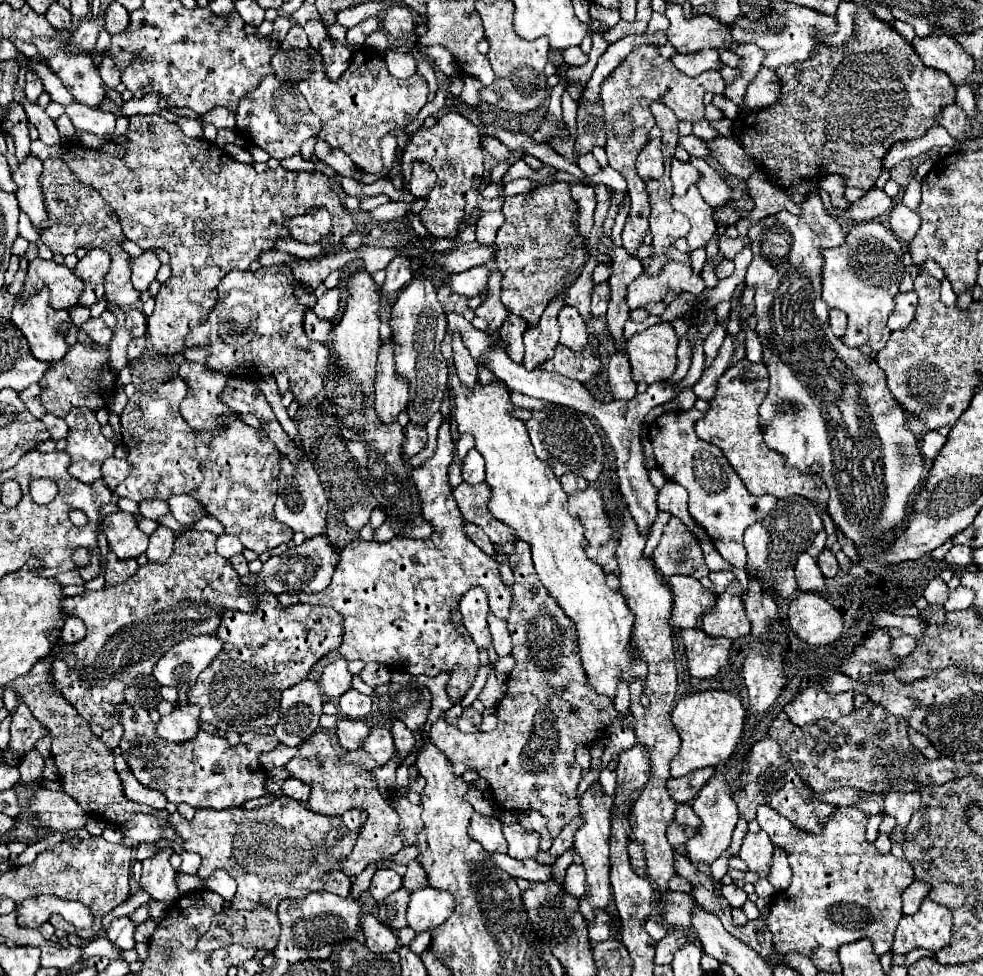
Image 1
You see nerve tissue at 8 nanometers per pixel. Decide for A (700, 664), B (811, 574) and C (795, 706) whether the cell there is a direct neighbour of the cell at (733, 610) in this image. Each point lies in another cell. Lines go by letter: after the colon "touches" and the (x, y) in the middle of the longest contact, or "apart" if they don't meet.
A: touches (717, 636)
B: apart
C: apart

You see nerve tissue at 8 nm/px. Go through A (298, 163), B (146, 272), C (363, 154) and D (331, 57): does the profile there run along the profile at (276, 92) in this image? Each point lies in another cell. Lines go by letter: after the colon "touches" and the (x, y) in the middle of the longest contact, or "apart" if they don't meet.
A: touches (290, 155)
B: apart
C: touches (303, 97)
D: apart

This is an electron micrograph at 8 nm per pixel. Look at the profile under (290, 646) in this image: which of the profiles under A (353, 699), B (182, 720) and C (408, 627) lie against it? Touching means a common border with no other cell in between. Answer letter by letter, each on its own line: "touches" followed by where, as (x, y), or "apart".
A: apart
B: touches (196, 706)
C: touches (336, 610)

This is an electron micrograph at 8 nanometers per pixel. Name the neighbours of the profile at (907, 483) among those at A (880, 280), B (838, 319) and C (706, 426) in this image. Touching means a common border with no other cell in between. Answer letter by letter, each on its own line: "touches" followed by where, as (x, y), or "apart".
A: touches (822, 267)
B: touches (831, 328)
C: touches (782, 453)

